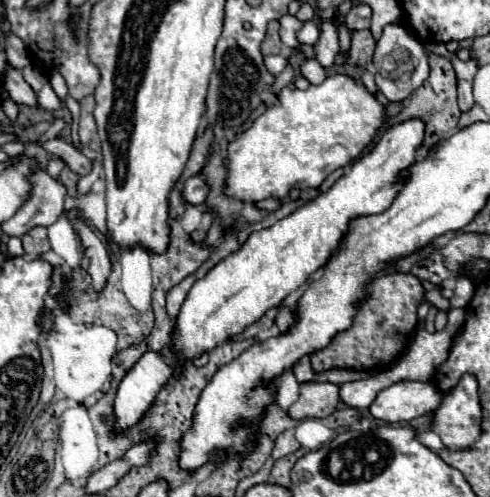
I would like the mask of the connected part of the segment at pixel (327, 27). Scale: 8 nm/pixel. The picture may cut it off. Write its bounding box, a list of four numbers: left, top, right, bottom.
[315,21,339,67]

